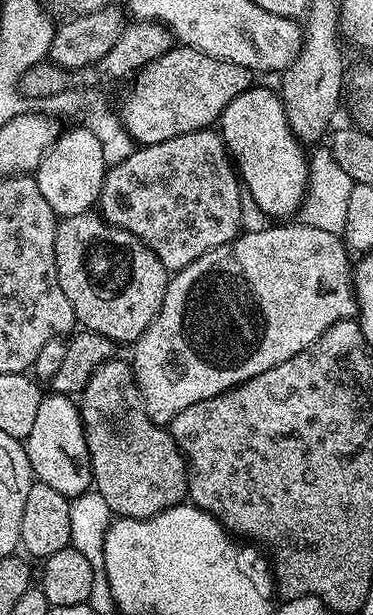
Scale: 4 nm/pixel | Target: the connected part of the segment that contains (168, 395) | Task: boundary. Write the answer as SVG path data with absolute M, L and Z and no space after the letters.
M269 223L261 230L242 232L234 241L223 243L195 259L187 267L176 270L170 276L169 286L163 295L163 303L155 315L155 319L143 331L143 335L132 346L133 378L137 381L137 390L141 393L141 401L145 404L145 410L150 419L156 425L168 426L177 413L193 403L206 401L212 397L218 397L235 385L242 385L247 379L267 371L271 367L279 367L279 363L287 363L295 355L299 355L301 349L307 348L327 327L331 327L340 321L352 321L357 317L357 297L353 293L353 265L349 256L350 250L340 236L323 231L322 228L304 225L302 223Z

